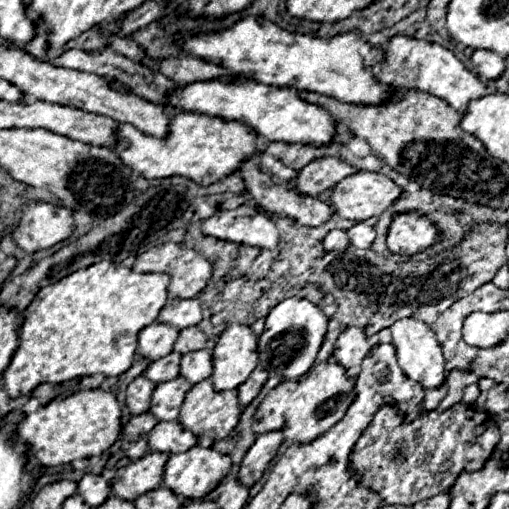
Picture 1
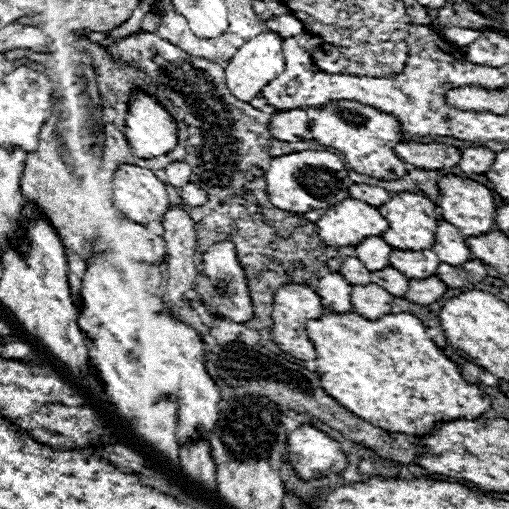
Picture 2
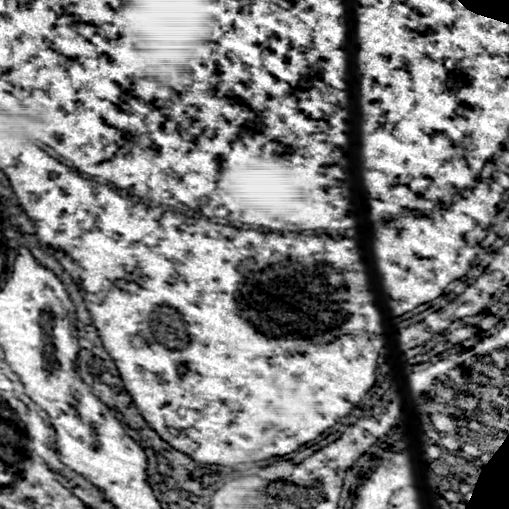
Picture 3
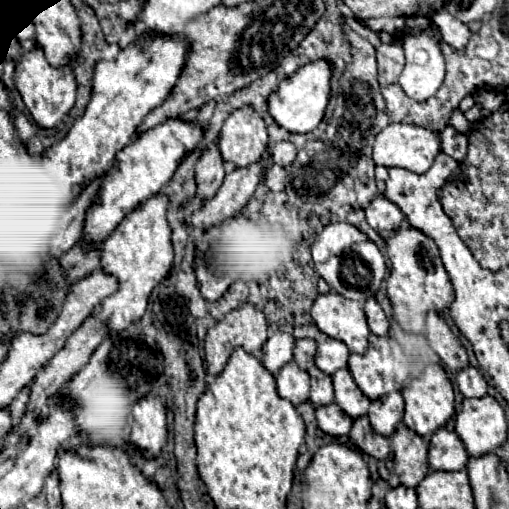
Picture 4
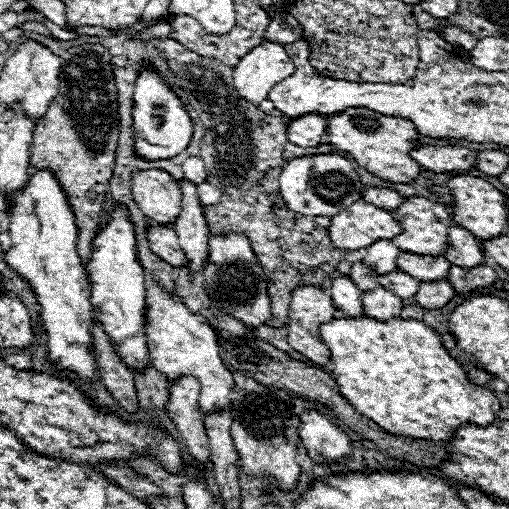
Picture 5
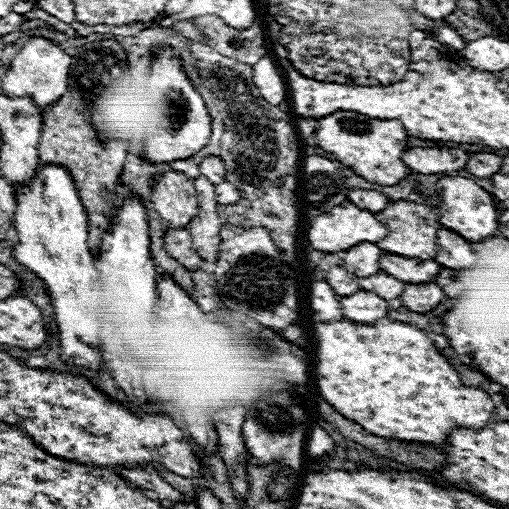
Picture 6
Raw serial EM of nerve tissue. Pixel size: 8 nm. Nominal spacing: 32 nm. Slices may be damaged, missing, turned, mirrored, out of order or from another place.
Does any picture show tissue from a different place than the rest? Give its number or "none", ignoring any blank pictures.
3

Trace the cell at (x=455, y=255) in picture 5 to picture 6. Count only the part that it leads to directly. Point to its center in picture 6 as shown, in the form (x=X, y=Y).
(x=455, y=251)

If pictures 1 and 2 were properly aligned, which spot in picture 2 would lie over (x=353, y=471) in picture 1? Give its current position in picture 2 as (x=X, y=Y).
(x=393, y=63)

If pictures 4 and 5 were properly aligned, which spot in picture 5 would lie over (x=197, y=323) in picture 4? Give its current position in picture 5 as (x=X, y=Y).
(x=274, y=342)

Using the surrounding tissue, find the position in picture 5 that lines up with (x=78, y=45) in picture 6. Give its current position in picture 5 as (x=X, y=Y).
(x=69, y=46)

